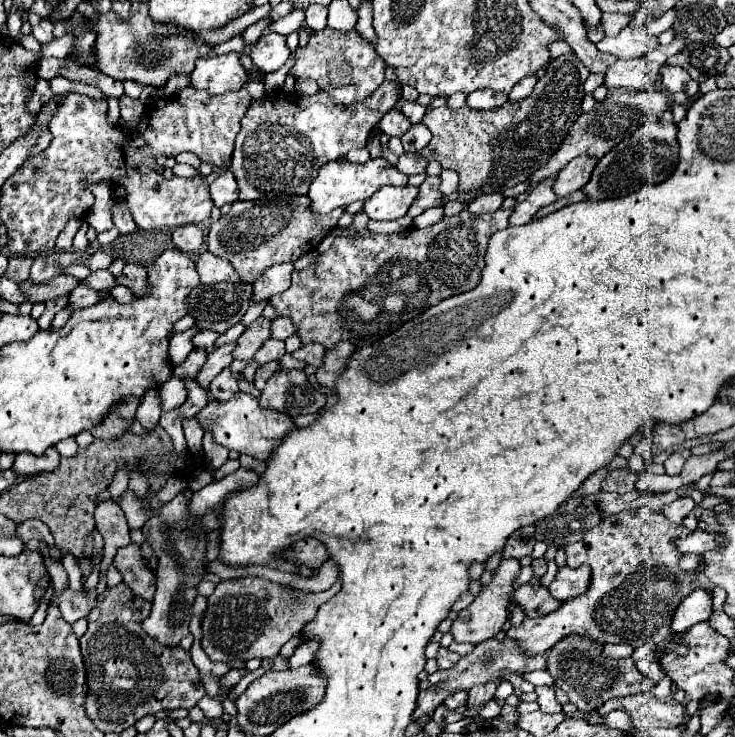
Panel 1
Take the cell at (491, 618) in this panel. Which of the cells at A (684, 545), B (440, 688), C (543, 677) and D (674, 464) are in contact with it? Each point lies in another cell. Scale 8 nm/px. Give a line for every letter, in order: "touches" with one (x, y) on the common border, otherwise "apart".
A: apart
B: touches (484, 640)
C: apart
D: apart

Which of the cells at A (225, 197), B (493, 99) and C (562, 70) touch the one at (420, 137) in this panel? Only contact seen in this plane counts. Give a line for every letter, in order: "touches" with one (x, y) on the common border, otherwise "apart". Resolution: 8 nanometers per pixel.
A: apart
B: apart
C: touches (430, 138)

